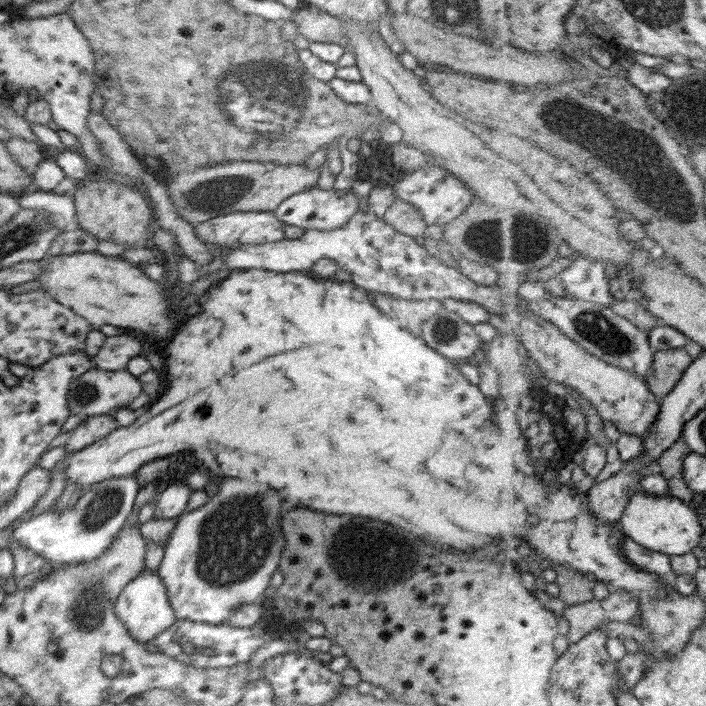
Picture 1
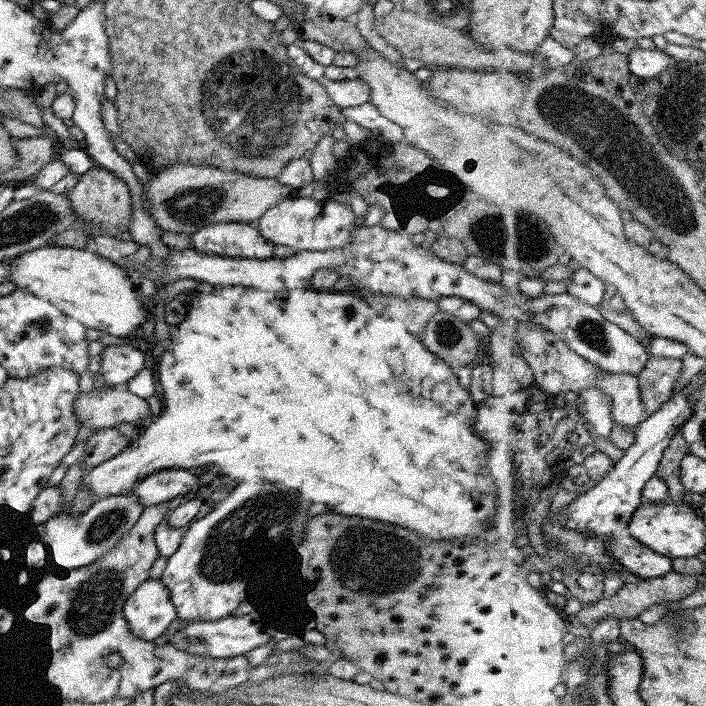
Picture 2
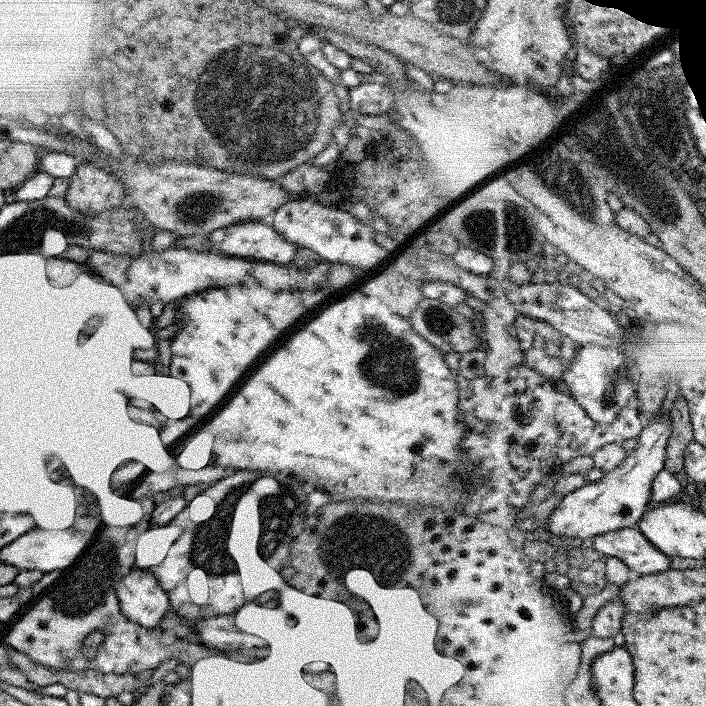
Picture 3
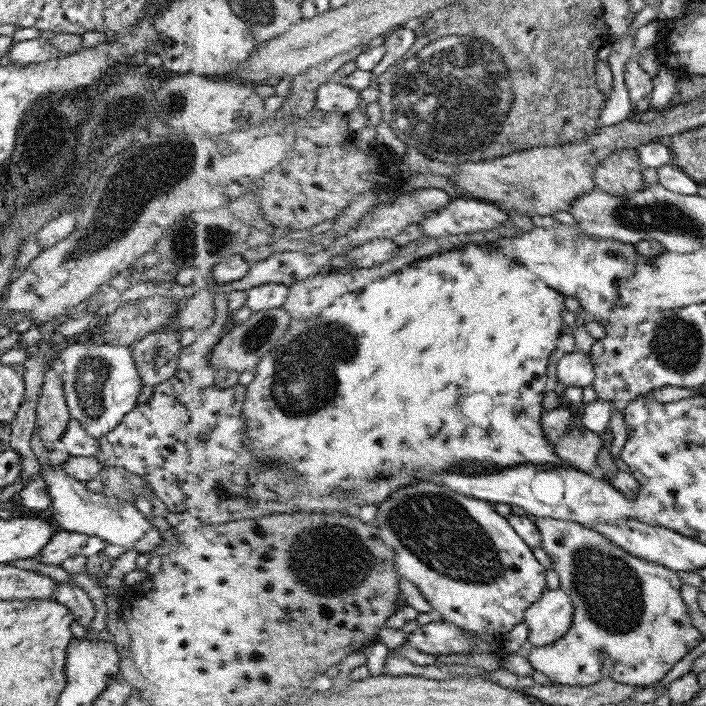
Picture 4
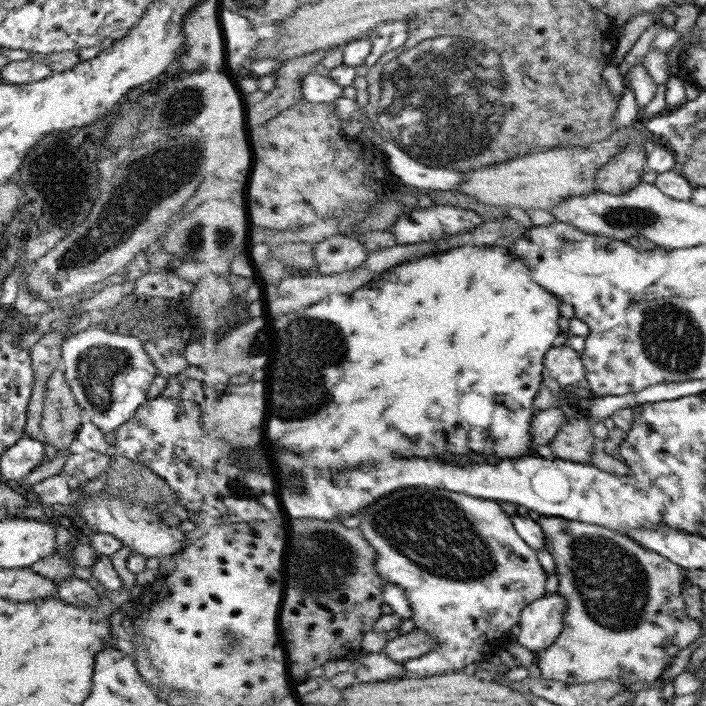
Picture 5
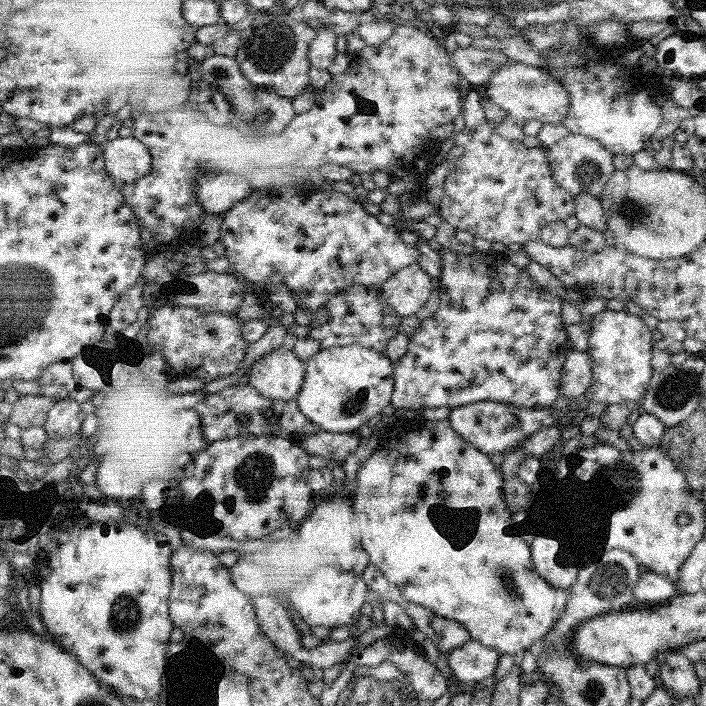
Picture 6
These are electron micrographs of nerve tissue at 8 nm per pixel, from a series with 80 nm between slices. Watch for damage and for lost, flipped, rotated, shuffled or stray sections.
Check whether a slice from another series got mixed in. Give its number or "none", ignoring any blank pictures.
6

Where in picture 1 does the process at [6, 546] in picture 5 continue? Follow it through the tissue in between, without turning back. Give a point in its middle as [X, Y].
[664, 524]

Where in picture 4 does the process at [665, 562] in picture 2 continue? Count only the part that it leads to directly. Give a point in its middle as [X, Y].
[62, 544]

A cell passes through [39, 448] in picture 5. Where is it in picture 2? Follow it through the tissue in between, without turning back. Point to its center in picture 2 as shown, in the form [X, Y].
[697, 475]

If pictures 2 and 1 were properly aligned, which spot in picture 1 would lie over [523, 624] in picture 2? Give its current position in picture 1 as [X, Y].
[518, 624]

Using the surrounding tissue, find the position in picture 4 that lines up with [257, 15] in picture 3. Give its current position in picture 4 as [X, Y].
[451, 9]

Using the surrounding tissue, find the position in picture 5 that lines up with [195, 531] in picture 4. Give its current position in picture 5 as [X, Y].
[212, 531]

